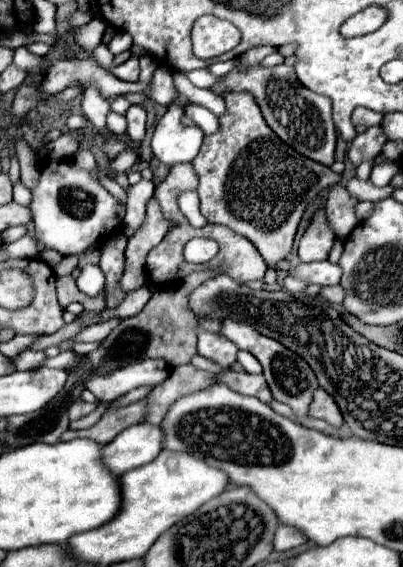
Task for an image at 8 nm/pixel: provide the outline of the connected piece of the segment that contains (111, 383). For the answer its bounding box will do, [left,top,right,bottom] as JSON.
[86,358,170,402]

